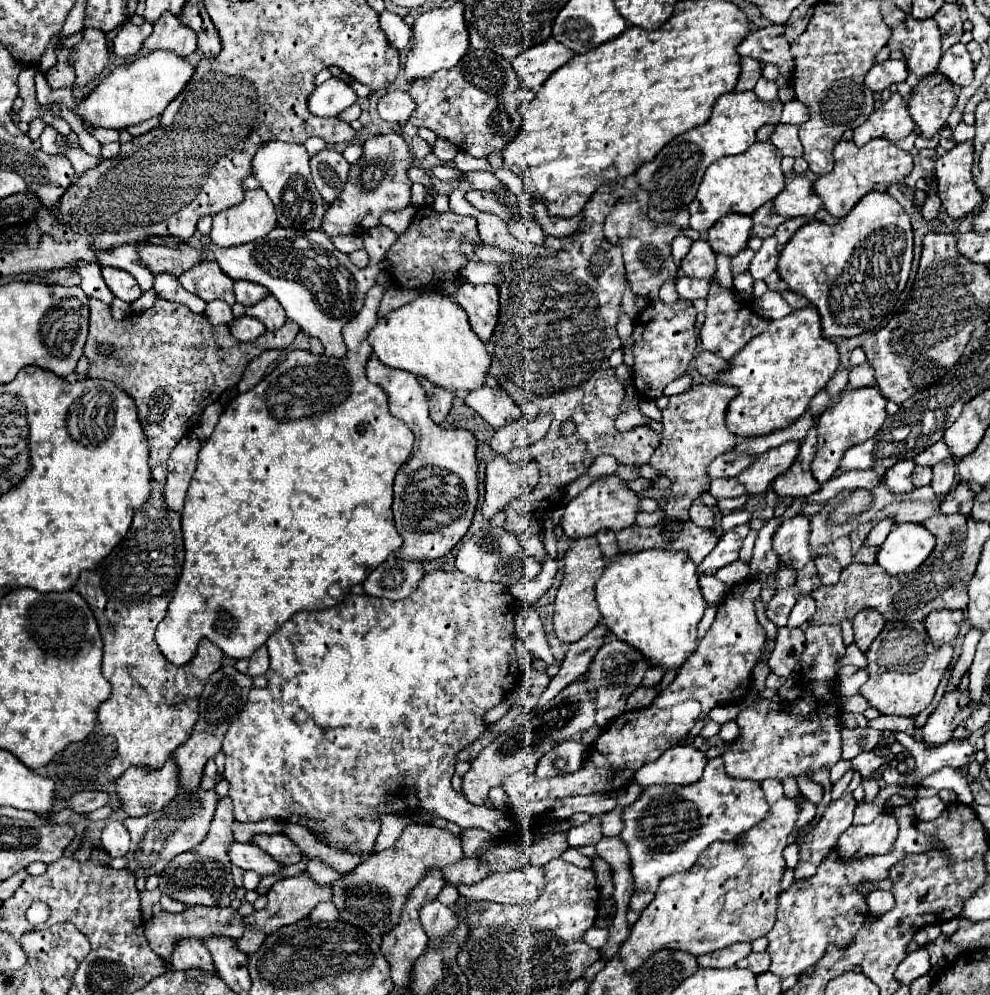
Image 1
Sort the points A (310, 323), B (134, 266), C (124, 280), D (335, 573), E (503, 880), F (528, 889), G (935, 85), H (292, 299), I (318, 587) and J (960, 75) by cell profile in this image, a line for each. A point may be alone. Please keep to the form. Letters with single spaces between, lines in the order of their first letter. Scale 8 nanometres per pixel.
A H
B
C
D I
E F
G
J

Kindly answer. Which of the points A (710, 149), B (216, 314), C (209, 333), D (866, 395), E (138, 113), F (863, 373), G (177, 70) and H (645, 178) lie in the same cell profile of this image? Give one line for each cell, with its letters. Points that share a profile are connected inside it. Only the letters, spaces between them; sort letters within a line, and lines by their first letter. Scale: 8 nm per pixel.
A H
B
C
D
E G
F

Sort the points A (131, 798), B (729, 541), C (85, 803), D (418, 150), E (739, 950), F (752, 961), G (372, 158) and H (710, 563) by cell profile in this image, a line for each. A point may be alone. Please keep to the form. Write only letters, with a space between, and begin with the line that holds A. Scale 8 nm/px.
A
B H
C
D
E
F
G

